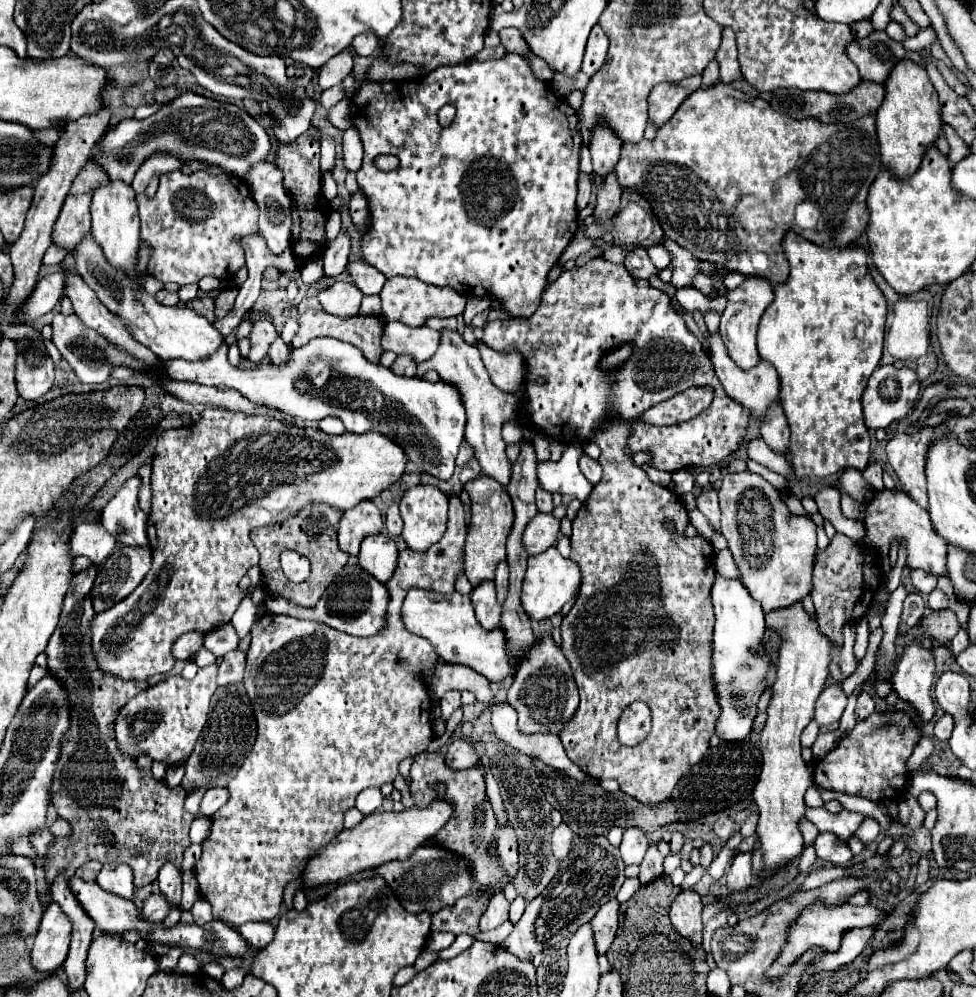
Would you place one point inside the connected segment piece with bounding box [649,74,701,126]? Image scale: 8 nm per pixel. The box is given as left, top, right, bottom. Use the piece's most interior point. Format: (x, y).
(666, 98)

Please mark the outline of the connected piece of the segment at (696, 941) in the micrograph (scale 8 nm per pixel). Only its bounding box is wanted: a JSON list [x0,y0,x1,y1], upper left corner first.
[671,890,701,948]

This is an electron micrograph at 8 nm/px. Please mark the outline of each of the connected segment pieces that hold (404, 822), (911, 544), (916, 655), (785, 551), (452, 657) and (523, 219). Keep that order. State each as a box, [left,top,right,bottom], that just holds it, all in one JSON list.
[[301,800,453,888],[865,490,947,576],[891,644,935,722],[719,472,817,612],[401,588,513,682],[351,54,581,318]]

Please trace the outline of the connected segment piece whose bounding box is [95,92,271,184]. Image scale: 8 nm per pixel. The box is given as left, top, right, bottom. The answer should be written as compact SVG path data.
M187 92L145 120L131 118L119 122L105 134L105 140L95 146L97 162L107 170L107 176L111 180L121 178L127 184L133 182L133 176L143 160L159 150L179 154L183 162L191 158L207 160L229 174L245 178L253 164L267 160L271 142L265 128L239 106Z

